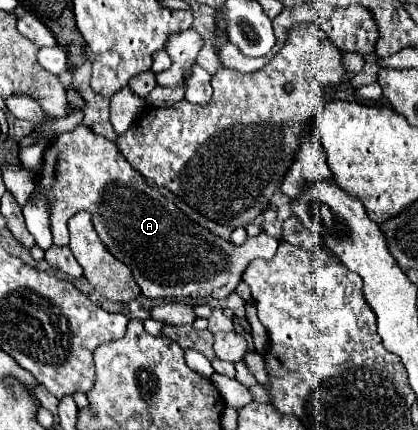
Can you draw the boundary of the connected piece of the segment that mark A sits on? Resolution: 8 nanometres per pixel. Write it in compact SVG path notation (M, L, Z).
M77 125L73 131L67 131L59 137L55 137L45 153L43 159L35 171L35 187L31 193L31 199L45 197L49 205L49 221L51 221L51 235L53 243L59 247L69 245L69 219L77 211L89 211L93 227L101 239L101 243L109 249L109 253L123 261L131 271L135 281L139 283L145 297L215 297L223 299L227 297L241 281L241 275L245 267L257 259L257 257L273 257L279 241L273 239L267 233L261 233L257 237L249 237L243 247L235 247L231 241L225 241L201 225L193 223L189 217L185 217L175 203L167 201L155 187L147 185L145 177L139 175L125 159L119 155L115 143L109 139L95 135L89 127Z

